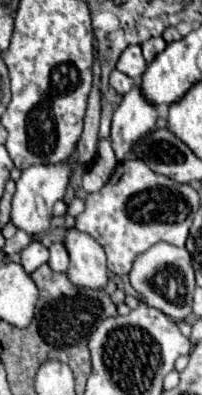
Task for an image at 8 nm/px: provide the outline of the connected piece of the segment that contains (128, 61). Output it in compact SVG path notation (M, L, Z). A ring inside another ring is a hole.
M137 44L127 46L123 50L123 54L119 56L119 60L117 60L117 70L131 76L131 78L135 78L135 80L139 80L143 76L145 68L147 68L147 62L143 60L141 46L137 46Z

